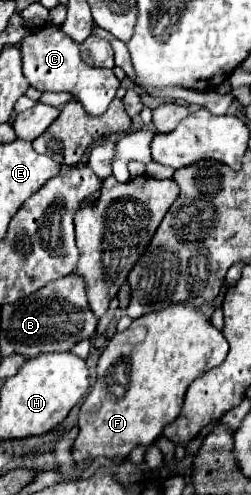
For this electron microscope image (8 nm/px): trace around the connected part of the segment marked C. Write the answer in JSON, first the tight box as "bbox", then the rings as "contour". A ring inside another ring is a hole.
{"bbox":[19,25,119,115],"contour":[[[43,25],[43,29],[39,27],[31,31],[21,39],[19,49],[23,55],[23,75],[31,87],[41,93],[71,93],[89,115],[103,115],[119,89],[119,79],[115,77],[113,69],[101,69],[83,63],[81,43],[73,41],[61,27]]]}

